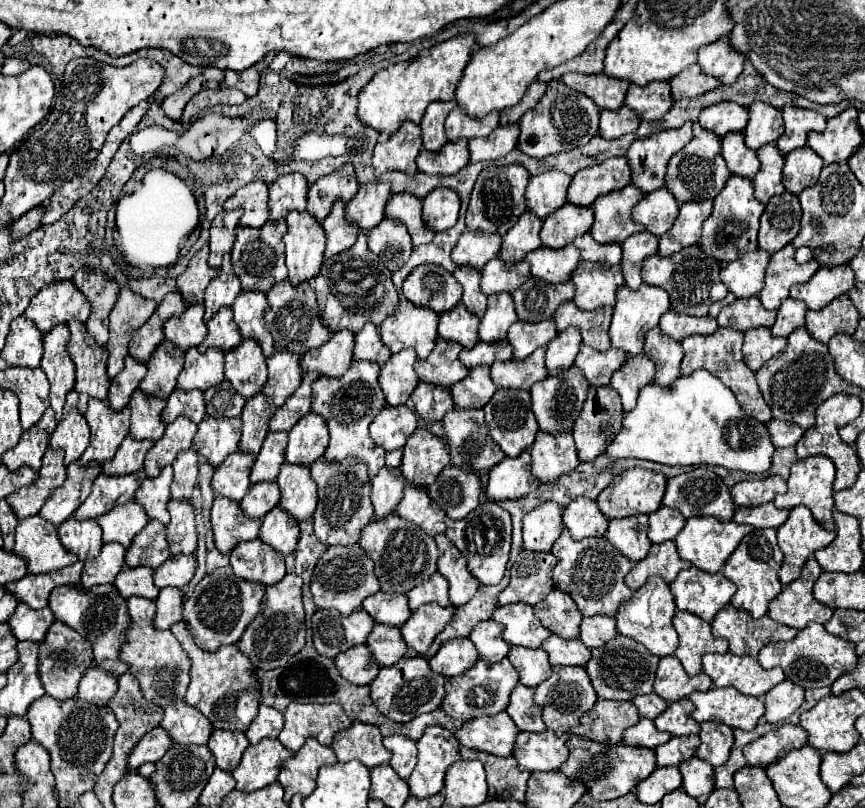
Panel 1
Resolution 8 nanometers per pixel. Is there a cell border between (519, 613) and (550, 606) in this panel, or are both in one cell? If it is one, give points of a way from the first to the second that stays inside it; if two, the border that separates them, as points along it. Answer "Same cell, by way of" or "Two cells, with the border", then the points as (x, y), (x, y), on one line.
Two cells, with the border (534, 607), (535, 615), (542, 621), (542, 624), (545, 627), (548, 627), (549, 633), (551, 634)

